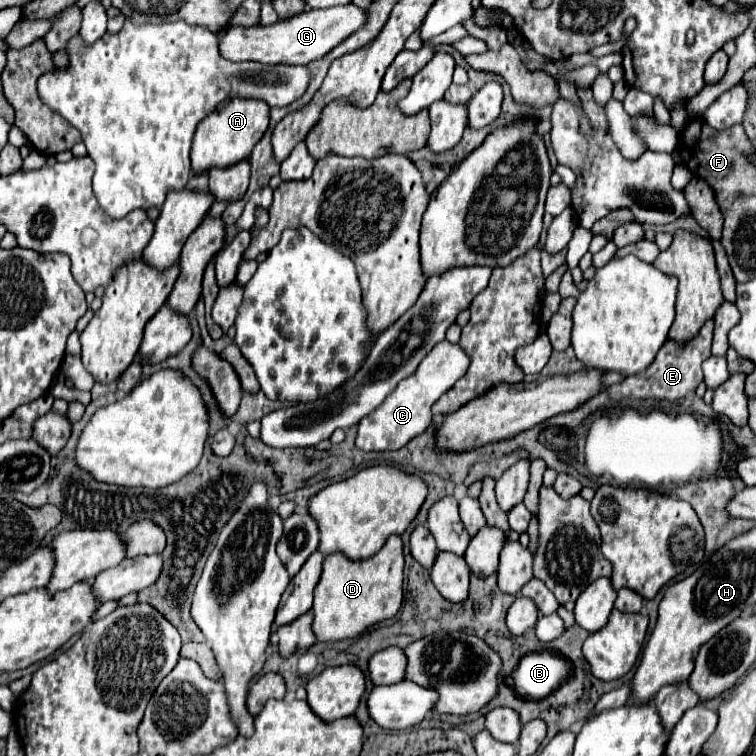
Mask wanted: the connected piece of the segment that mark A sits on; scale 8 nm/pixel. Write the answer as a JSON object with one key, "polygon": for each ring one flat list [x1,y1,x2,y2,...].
{"polygon":[[226,99,210,115,206,115,196,129,192,141,192,171,198,175,210,167,230,167,242,159,248,159,254,145,262,139,270,123,270,107,260,99]]}

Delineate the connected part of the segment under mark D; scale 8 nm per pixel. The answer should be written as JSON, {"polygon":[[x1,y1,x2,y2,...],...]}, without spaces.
{"polygon":[[390,535,384,547,362,561,352,561,346,555,330,553,324,559,324,571,318,587,314,589,314,623,312,629,318,641,332,643,344,641,360,635,366,627,390,619,398,613,402,603,402,539,400,535]]}

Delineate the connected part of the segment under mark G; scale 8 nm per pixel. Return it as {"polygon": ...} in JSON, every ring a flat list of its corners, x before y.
{"polygon":[[348,3,342,7,330,7,330,9,312,9,310,13,298,13,290,19,280,19,274,25,258,25,258,27,230,27,226,31,224,37,218,39,218,47,220,47,220,55,228,61,258,61,264,65,308,65,310,61,316,61,320,57,324,57,328,51,332,51,336,45,342,43,342,39,346,39,346,35,350,35,350,31,356,31,358,27,362,27,362,19,366,19,366,11,362,11,360,7]]}

